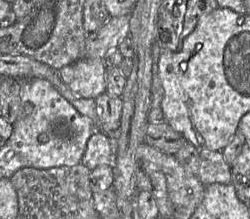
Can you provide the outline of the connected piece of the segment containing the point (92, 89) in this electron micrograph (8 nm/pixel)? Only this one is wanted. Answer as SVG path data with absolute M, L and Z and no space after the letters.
M81 59L58 70L70 90L86 99L106 92L106 65L101 59Z

